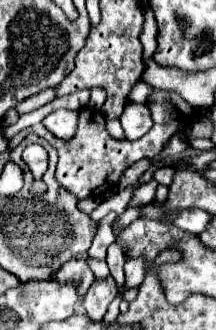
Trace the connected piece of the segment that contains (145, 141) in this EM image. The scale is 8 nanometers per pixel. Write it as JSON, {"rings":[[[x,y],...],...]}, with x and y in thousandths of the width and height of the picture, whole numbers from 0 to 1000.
{"rings":[[[713,270],[713,282],[685,300],[694,336],[704,336],[704,361],[713,361],[713,385],[630,427],[546,427],[528,415],[509,415],[509,403],[491,397],[491,373],[481,373],[481,348],[463,336],[435,330],[380,330],[370,336],[370,373],[361,373],[361,403],[333,427],[278,427],[250,409],[231,409],[231,397],[213,397],[213,385],[194,373],[167,373],[139,385],[139,397],[176,403],[185,415],[204,415],[259,458],[269,458],[269,500],[259,500],[259,548],[306,567],[333,591],[352,591],[361,603],[398,603],[398,597],[463,597],[491,567],[537,561],[565,518],[593,512],[611,494],[648,488],[648,482],[694,482],[713,488],[750,452],[769,445],[769,433],[787,427],[787,415],[815,397],[815,361],[824,342],[843,342],[870,367],[898,361],[898,324],[870,324],[861,306],[843,306],[843,294],[824,282],[787,282],[787,276],[741,276]]]}

